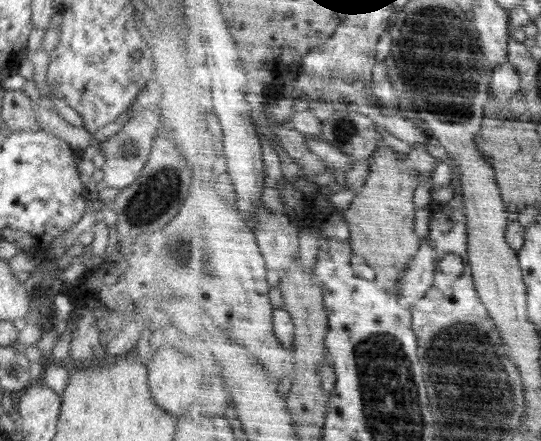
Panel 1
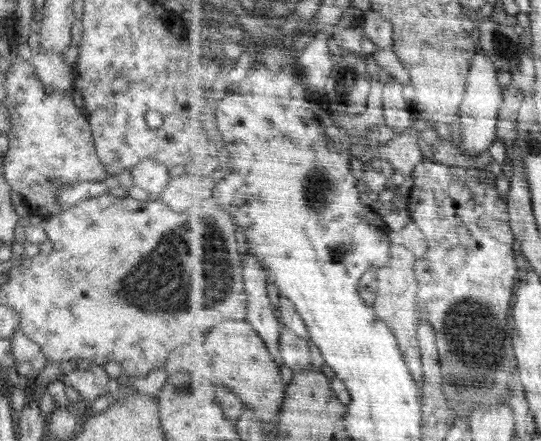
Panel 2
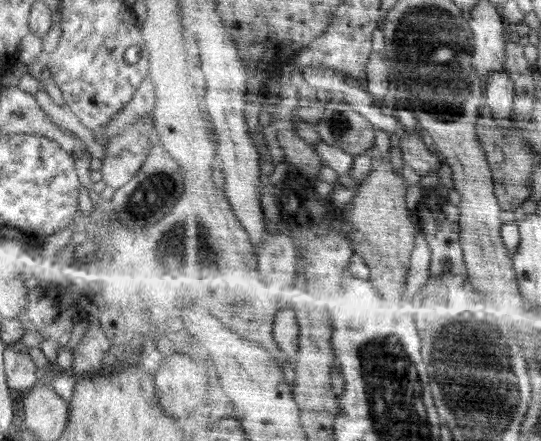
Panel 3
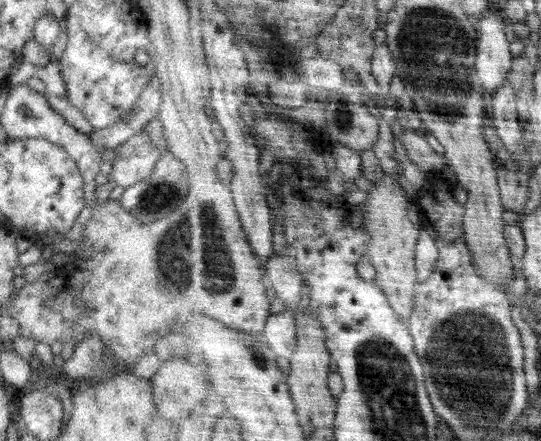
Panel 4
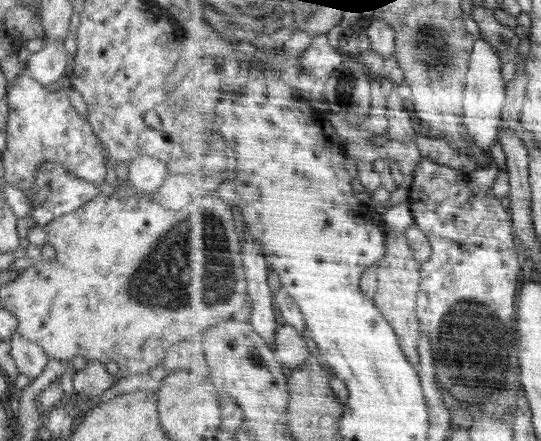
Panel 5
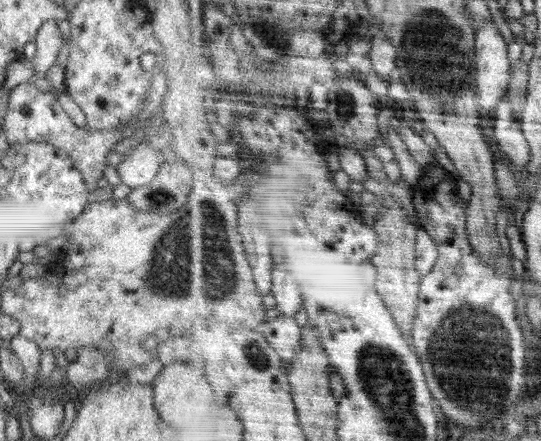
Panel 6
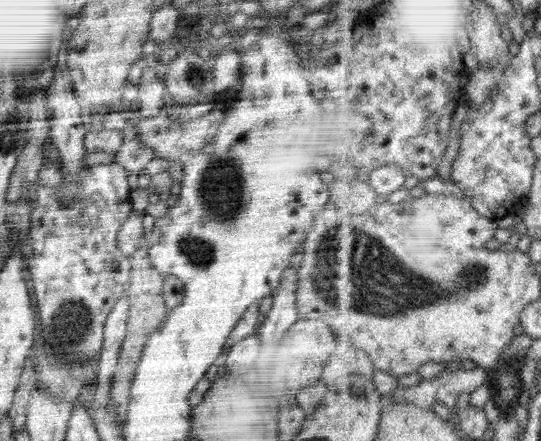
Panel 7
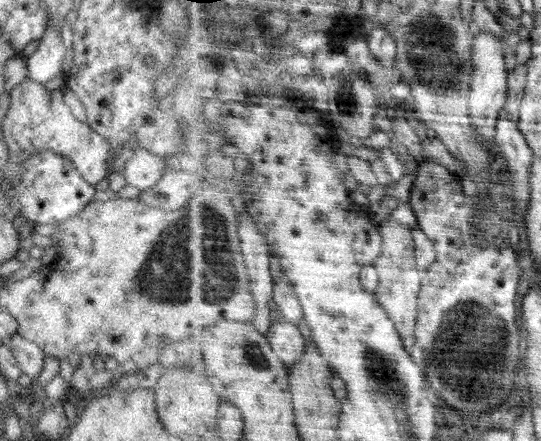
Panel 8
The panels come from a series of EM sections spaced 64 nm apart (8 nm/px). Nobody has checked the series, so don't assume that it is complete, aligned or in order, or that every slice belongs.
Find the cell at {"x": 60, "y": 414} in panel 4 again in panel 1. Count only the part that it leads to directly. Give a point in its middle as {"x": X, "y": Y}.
{"x": 40, "y": 407}

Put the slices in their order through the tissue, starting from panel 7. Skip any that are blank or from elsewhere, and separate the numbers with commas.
7, 2, 5, 8, 6, 4, 3, 1

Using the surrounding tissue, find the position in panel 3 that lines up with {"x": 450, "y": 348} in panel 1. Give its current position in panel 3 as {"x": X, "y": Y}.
{"x": 455, "y": 349}

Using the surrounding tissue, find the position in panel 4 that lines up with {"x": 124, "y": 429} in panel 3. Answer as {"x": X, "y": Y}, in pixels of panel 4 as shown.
{"x": 119, "y": 428}

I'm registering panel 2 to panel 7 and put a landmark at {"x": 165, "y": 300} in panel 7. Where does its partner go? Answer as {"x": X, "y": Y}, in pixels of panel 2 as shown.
{"x": 375, "y": 300}

